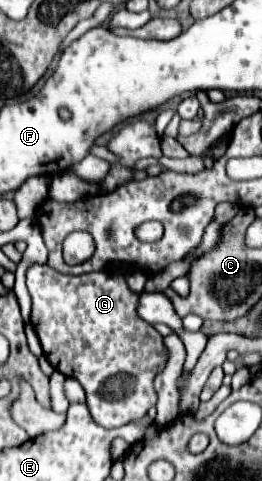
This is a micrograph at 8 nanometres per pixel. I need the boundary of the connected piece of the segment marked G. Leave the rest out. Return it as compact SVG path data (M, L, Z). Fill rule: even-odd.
M34 263L26 271L26 285L32 297L32 327L42 343L50 365L66 377L74 377L86 391L86 403L92 419L106 427L122 427L130 421L142 419L150 407L156 405L154 377L164 369L166 347L162 335L136 315L136 293L132 293L122 275L106 271L88 275L56 273L48 263Z

